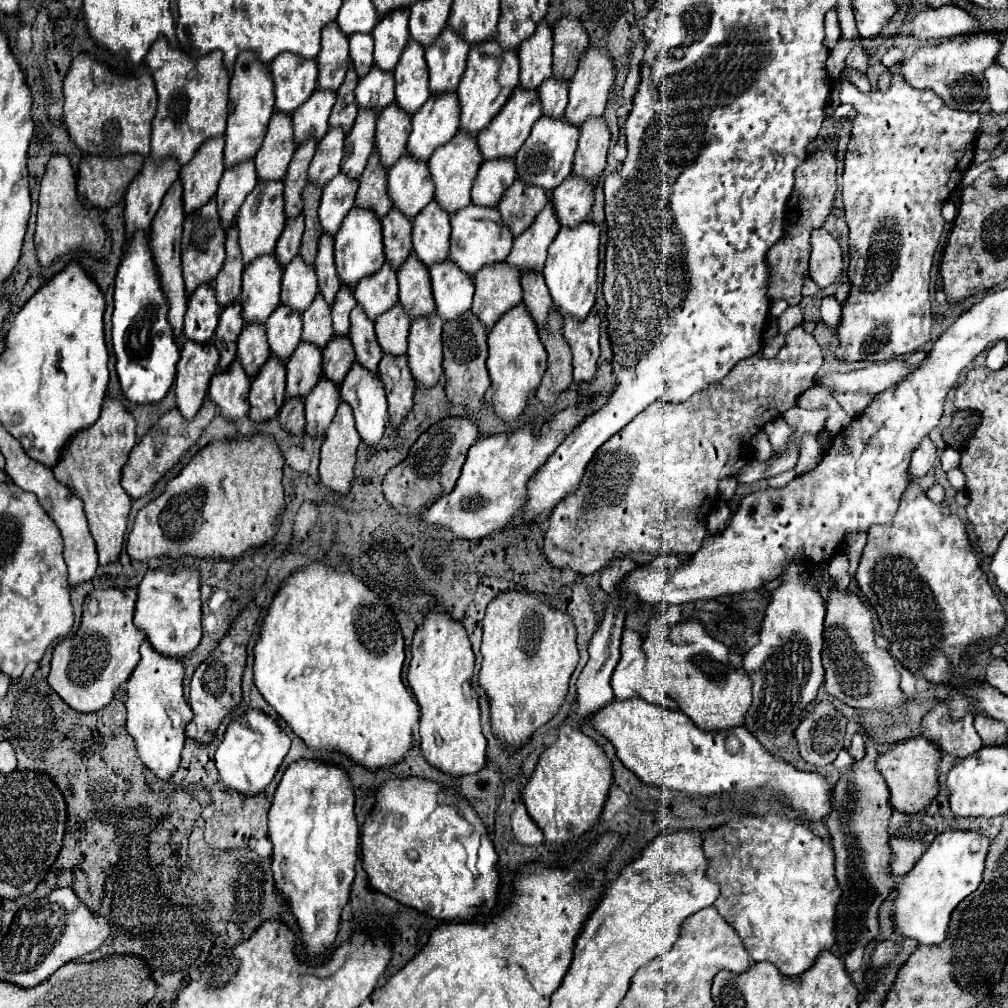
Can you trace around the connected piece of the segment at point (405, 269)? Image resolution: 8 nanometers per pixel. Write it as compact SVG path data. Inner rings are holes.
M410 253L408 259L400 265L398 287L400 287L400 303L410 313L410 319L428 315L436 309L428 267L420 263L414 253Z

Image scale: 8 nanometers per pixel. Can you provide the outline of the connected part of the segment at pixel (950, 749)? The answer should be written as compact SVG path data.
M938 703L930 713L926 713L922 721L922 733L944 753L970 757L982 745L972 721L972 713L966 713L962 719L952 719L948 707L944 703Z

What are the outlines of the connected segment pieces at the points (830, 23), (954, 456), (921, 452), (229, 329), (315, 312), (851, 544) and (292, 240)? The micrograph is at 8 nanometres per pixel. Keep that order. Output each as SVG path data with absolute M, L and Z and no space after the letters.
M834 7L834 9L830 9L830 11L826 13L826 39L824 39L824 45L826 45L828 49L832 49L838 39L840 39L840 23L838 23L836 7Z
M946 447L940 455L940 467L944 471L950 471L950 469L956 469L958 465L960 465L960 451L952 449L952 447Z
M926 437L912 455L912 461L910 461L912 479L922 479L932 469L934 461L936 461L936 447L930 441L930 437Z
M240 301L224 307L214 333L214 345L220 351L220 363L218 363L220 371L224 371L224 367L228 367L230 361L236 357L236 341L242 327L244 327L244 319L242 319Z
M318 293L312 301L312 305L302 313L304 319L304 335L302 339L312 341L320 349L326 347L326 343L332 339L332 317L330 317L330 305L324 301L324 297Z
M856 533L856 535L850 535L848 541L846 541L846 553L849 557L849 569L850 577L854 579L854 573L858 568L858 561L860 561L860 555L862 555L862 549L866 545L866 533Z
M300 213L298 217L294 219L288 219L286 221L286 227L282 231L282 235L278 237L278 243L276 243L276 257L282 265L286 265L300 249L300 241L302 241L302 233L304 233L304 215Z

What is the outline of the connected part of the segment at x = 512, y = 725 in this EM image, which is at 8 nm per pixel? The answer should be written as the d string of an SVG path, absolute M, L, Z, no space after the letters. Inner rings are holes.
M504 591L496 595L486 607L480 653L484 655L480 669L480 685L490 697L492 731L500 741L510 745L510 749L518 749L530 739L530 735L538 727L548 723L558 711L558 707L564 703L570 675L578 665L576 627L570 615L546 605L540 595L530 595L522 591Z

